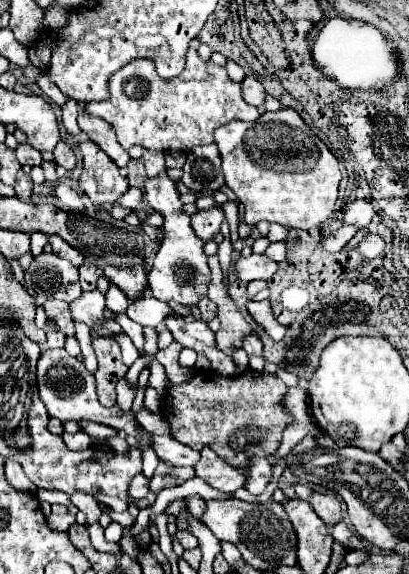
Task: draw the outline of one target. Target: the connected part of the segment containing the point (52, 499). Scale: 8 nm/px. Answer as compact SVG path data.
M38 488L38 498L40 500L44 500L44 502L48 502L48 504L63 504L68 506L68 512L70 514L76 514L78 512L78 508L70 502L70 498L64 494L64 492L56 492L56 490L42 490L42 488Z

